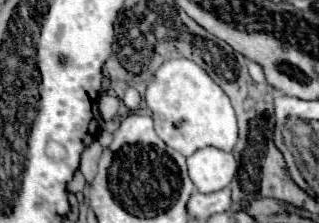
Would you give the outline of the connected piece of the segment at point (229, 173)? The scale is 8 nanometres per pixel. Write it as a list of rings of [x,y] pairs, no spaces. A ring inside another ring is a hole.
[[[218,148],[196,150],[188,158],[188,174],[200,192],[216,192],[226,188],[236,176],[238,164],[230,152]]]

